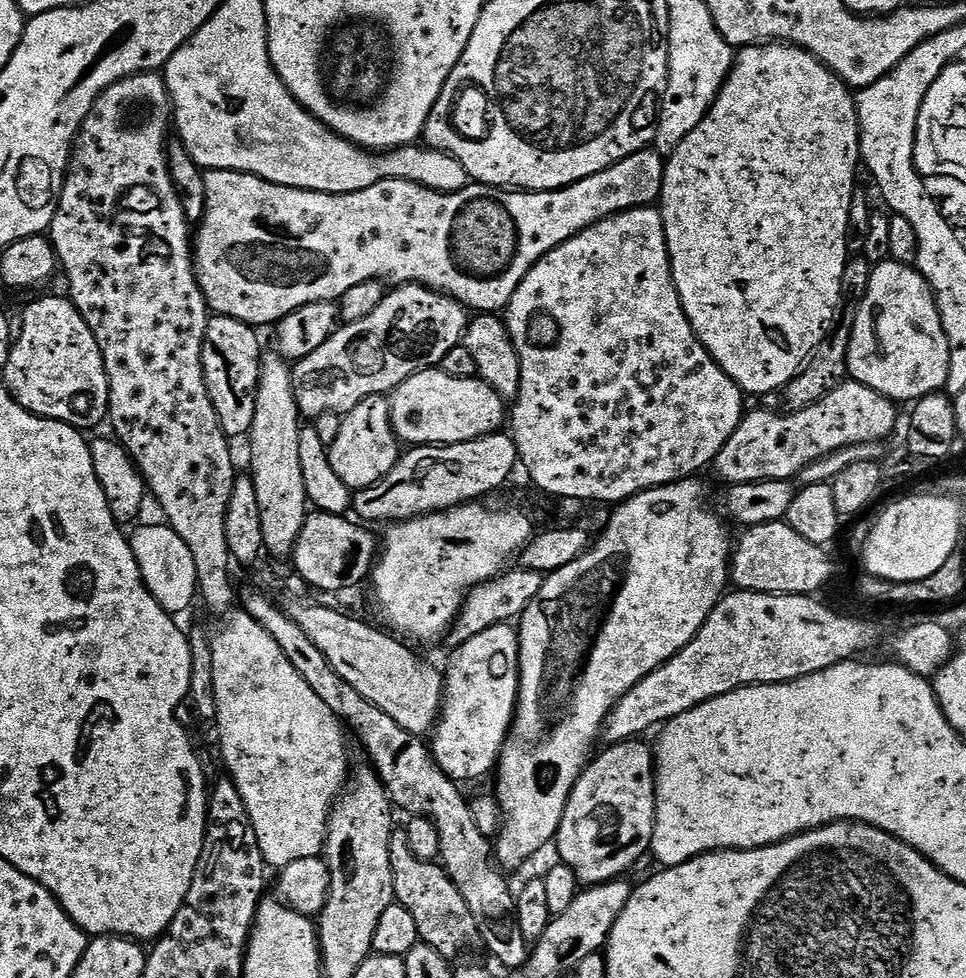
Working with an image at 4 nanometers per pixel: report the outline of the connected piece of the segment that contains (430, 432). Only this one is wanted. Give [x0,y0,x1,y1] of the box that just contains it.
[390,367,506,446]

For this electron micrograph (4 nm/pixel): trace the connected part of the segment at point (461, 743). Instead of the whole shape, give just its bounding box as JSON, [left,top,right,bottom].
[430,623,520,782]

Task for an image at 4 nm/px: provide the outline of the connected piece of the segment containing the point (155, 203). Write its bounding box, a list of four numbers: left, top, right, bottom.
[50,72,238,618]

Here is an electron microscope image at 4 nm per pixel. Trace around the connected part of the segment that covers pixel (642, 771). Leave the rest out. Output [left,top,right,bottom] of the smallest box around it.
[554,738,656,885]

